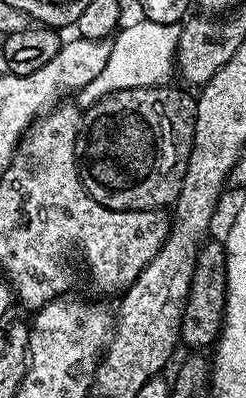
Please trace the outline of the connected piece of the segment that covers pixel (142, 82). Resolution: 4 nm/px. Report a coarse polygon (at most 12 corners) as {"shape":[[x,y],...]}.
{"shape":[[179,24],[120,27],[80,109],[117,90],[162,85],[177,68]]}

